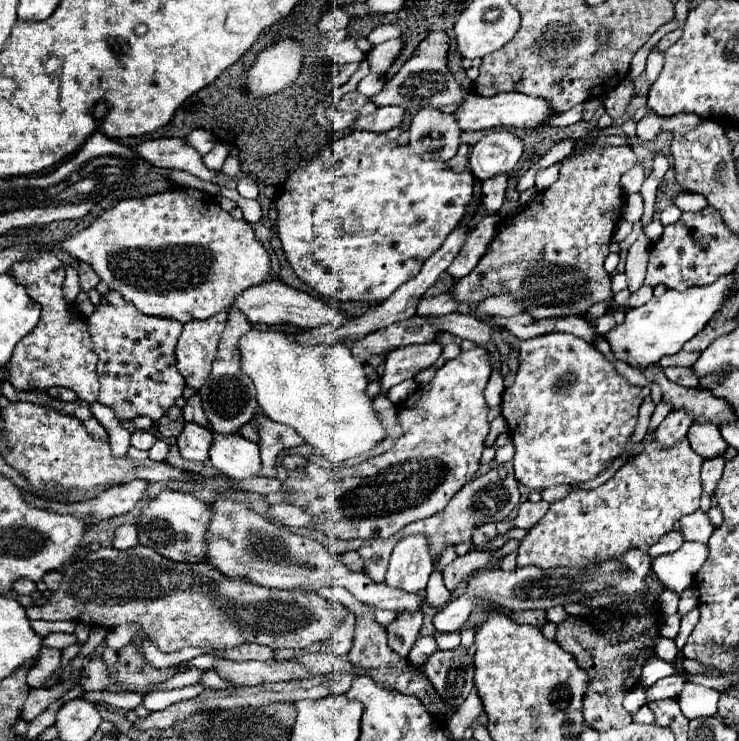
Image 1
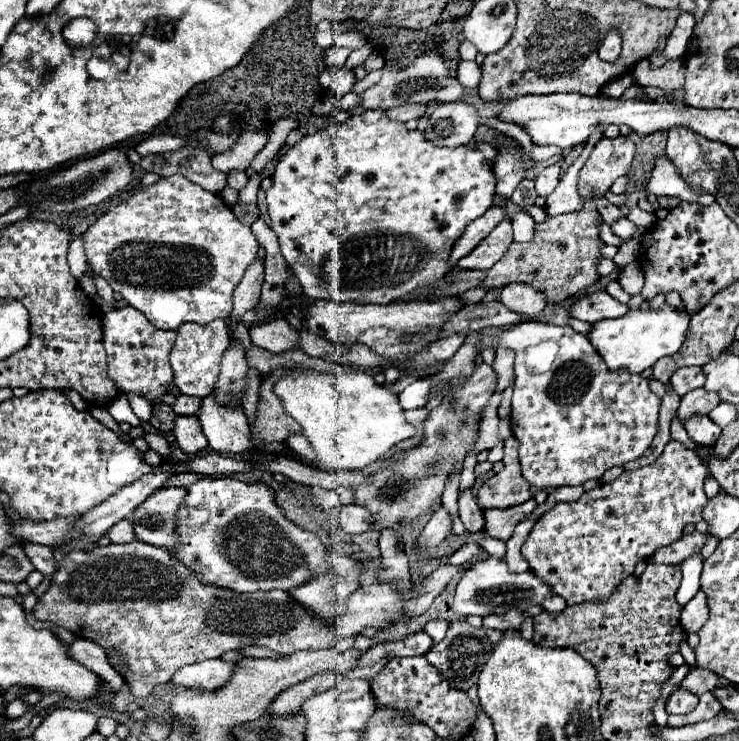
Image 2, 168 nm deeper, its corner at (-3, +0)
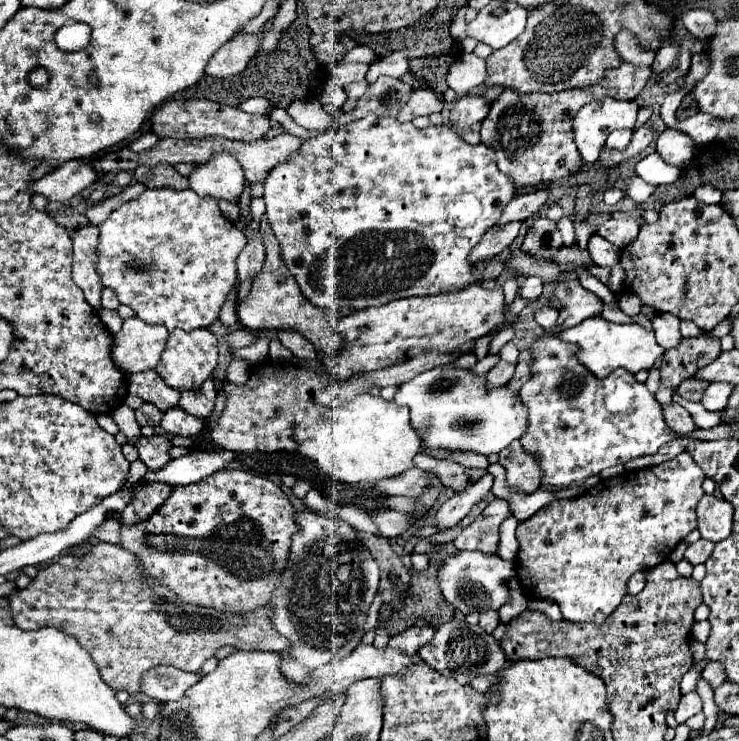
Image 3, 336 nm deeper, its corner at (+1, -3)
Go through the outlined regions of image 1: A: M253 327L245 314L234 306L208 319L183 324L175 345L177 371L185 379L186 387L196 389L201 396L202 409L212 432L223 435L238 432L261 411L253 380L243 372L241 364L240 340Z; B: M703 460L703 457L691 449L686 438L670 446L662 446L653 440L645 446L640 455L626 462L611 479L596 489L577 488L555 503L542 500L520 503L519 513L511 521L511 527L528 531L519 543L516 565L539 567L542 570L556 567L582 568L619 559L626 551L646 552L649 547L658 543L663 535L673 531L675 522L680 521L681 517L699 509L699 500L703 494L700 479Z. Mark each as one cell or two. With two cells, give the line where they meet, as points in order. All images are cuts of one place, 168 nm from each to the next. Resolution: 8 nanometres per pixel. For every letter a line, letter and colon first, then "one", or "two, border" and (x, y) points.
A: two, border (226, 311), (224, 328), (218, 340), (210, 371), (198, 391)
B: two, border (550, 503), (540, 519), (528, 530)

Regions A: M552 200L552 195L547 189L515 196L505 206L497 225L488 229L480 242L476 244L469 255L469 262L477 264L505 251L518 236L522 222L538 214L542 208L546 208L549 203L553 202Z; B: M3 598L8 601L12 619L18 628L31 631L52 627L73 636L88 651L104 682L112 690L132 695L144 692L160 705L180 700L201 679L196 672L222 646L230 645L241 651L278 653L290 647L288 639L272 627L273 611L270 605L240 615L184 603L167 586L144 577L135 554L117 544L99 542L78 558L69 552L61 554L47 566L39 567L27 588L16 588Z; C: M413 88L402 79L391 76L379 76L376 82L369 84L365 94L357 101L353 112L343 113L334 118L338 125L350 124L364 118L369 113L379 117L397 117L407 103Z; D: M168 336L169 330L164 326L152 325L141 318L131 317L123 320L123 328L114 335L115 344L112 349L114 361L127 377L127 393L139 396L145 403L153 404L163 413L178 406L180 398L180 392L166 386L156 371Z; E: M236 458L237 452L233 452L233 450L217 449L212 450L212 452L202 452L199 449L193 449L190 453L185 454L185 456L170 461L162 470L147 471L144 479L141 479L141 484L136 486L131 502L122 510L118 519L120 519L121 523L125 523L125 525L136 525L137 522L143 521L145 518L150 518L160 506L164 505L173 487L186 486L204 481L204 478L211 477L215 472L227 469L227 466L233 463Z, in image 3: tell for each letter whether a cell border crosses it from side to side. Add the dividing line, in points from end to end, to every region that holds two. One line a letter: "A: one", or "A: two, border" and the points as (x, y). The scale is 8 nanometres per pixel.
A: two, border (521, 223), (518, 220), (513, 220), (504, 225), (496, 225)
B: two, border (195, 673), (172, 665), (156, 665), (149, 668), (140, 677), (139, 687), (141, 691)
C: one
D: two, border (155, 369), (148, 368), (134, 372), (127, 377)
E: two, border (141, 484), (147, 481), (162, 481), (172, 487)

